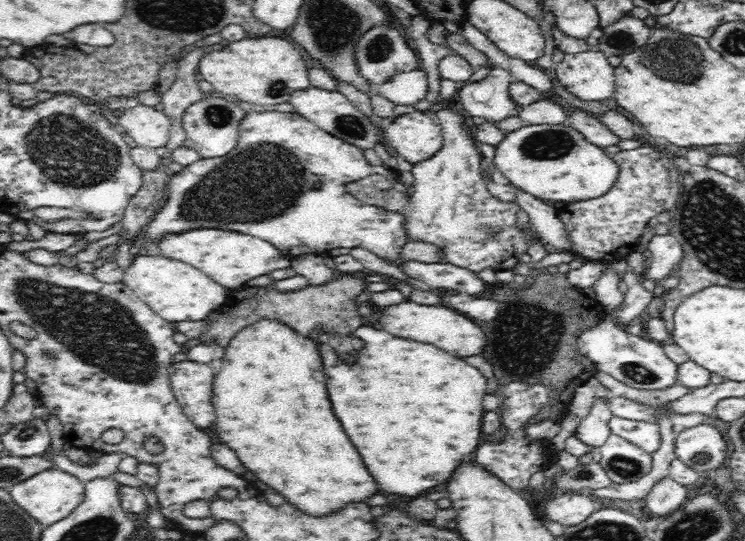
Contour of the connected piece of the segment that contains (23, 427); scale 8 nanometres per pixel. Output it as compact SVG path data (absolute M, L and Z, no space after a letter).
M33 418L17 424L1 436L4 453L18 458L43 456L51 448L51 434L47 423Z

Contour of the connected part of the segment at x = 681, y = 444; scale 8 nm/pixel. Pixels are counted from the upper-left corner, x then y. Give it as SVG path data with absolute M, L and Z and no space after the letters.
M707 422L678 433L674 443L676 459L698 474L718 468L726 458L726 443L718 429Z

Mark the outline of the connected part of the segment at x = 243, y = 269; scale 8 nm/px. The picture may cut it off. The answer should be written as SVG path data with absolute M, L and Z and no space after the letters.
M192 231L182 236L171 236L170 239L163 240L157 245L162 251L162 256L201 270L227 290L236 289L252 278L268 275L269 272L291 266L290 258L278 251L272 244L238 232Z

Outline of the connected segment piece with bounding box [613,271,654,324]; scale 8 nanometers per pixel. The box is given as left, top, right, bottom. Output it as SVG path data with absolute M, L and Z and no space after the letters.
M628 271L622 279L627 283L628 291L625 295L622 312L614 312L613 316L623 324L647 312L654 295L653 292L644 289L644 287L636 281L636 277L634 277L630 271Z

